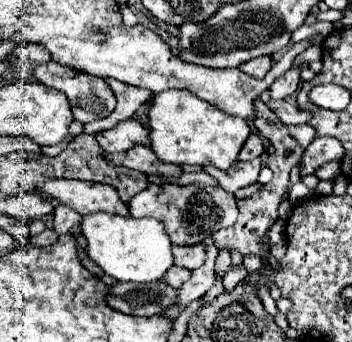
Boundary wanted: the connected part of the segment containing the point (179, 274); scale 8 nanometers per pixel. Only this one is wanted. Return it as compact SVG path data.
M171 267L171 269L165 273L165 279L161 279L161 283L169 283L169 287L179 289L179 287L189 279L189 277L191 277L191 271L189 271L189 269Z

